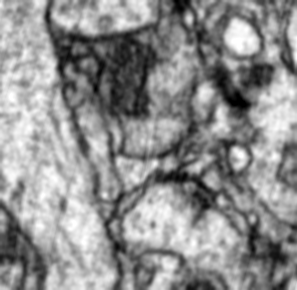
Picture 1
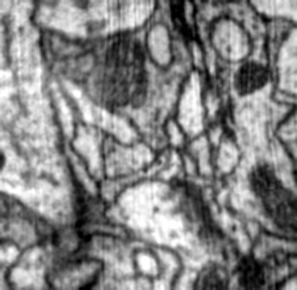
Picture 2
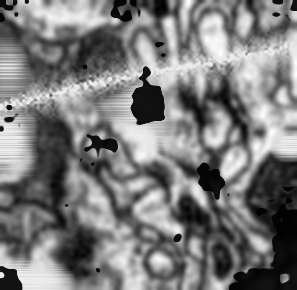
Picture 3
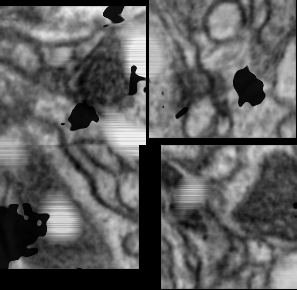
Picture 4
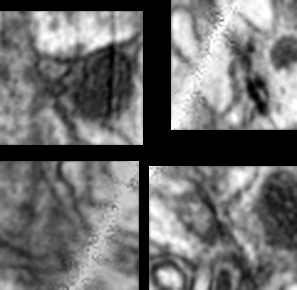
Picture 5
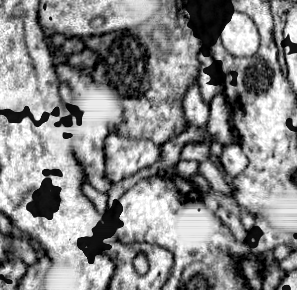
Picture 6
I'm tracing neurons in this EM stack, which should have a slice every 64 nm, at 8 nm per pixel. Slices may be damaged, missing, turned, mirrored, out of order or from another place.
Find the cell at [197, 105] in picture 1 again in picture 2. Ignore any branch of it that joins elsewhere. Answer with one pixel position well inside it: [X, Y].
[195, 50]

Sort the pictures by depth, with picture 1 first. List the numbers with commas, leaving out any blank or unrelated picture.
1, 6, 2, 5, 3, 4

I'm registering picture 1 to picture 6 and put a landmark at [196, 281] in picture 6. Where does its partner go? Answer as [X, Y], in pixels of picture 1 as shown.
[203, 285]

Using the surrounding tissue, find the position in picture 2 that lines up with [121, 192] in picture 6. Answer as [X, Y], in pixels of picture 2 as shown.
[120, 189]

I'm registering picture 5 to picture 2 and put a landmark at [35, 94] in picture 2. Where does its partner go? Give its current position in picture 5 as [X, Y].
[30, 111]

